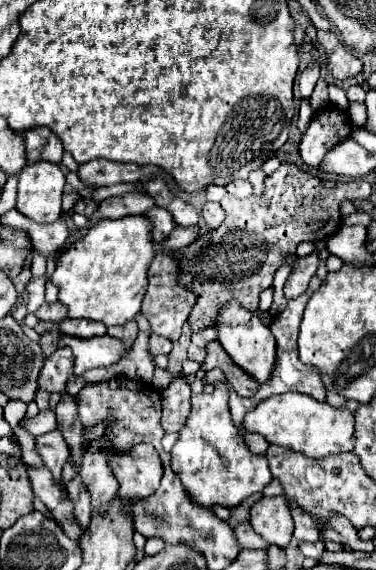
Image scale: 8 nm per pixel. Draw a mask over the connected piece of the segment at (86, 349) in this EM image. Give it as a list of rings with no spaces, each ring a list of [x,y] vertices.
[[[61,336],[57,346],[67,346],[73,350],[73,372],[75,376],[81,376],[85,370],[99,368],[99,366],[111,366],[113,362],[121,360],[123,344],[117,338],[111,336],[99,336],[89,340],[79,340],[71,336]]]

